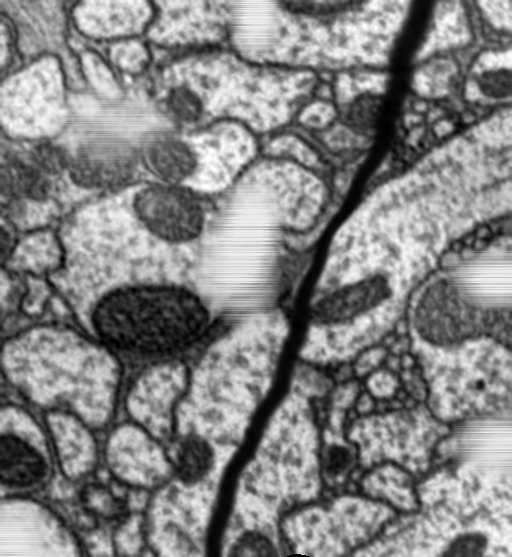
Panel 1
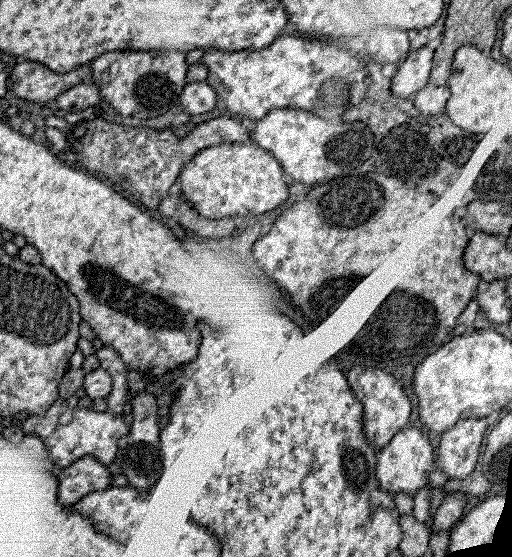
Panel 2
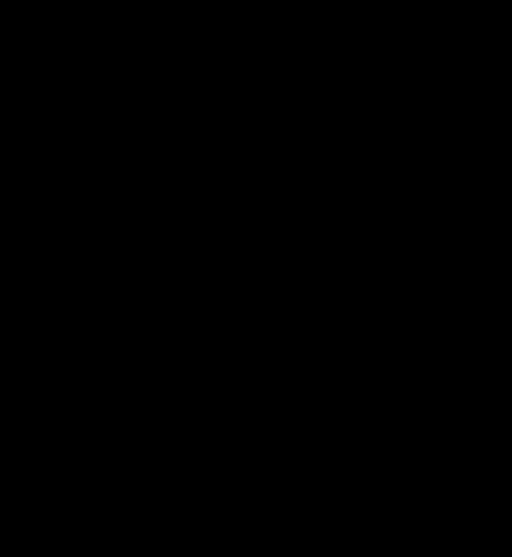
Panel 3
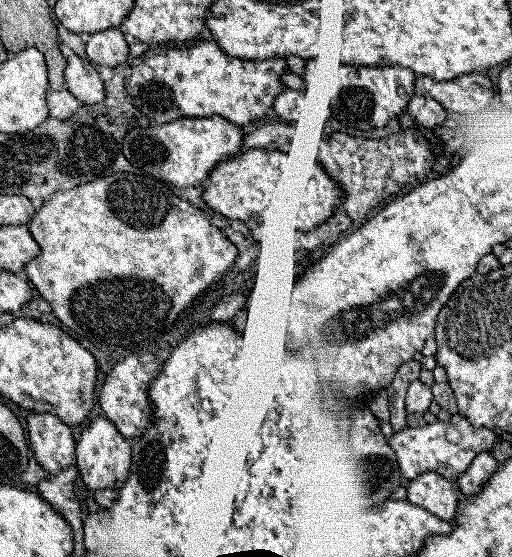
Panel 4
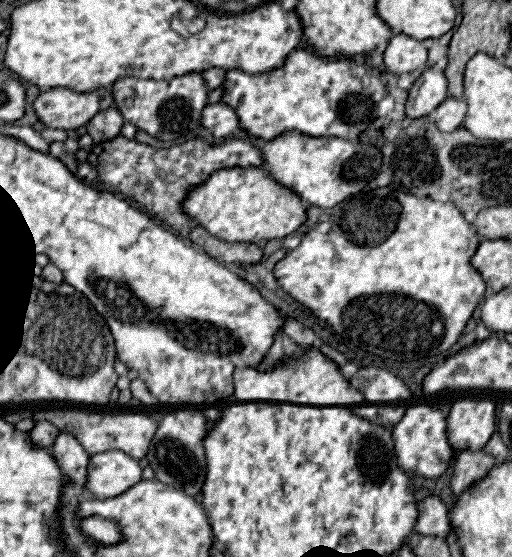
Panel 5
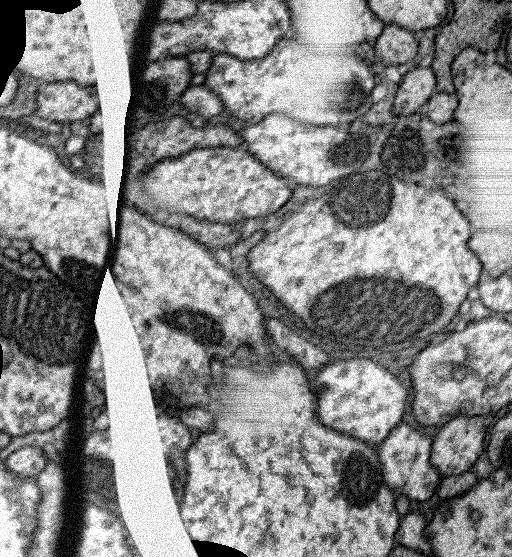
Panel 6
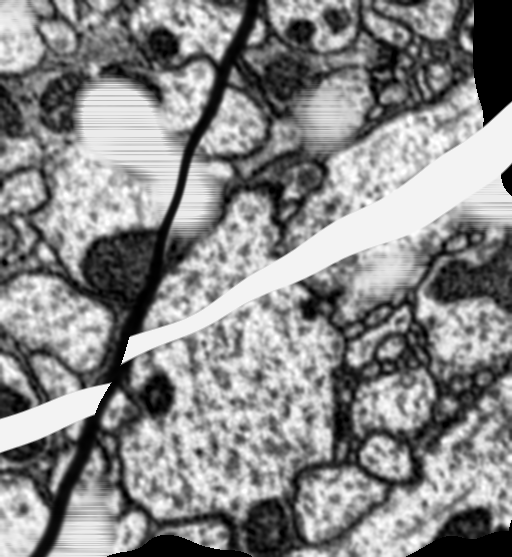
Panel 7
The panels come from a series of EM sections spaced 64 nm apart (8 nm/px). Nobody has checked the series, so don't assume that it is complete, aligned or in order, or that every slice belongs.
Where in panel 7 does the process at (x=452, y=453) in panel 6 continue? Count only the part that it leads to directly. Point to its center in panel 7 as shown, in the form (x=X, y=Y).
(x=64, y=387)

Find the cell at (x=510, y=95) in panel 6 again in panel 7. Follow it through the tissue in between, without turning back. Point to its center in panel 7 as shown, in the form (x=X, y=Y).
(x=5, y=41)

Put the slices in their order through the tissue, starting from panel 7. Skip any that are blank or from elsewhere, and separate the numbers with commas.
7, 1, 2, 4, 5, 6

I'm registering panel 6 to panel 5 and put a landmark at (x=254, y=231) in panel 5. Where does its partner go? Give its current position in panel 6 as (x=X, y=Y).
(x=233, y=210)

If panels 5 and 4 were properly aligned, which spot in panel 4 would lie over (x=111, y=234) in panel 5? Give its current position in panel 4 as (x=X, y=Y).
(x=429, y=222)

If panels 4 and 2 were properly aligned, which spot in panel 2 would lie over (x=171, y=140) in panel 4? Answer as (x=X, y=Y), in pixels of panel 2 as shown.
(x=317, y=137)

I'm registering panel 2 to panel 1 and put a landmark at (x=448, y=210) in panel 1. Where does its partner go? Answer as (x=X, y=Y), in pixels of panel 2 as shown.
(x=30, y=210)

